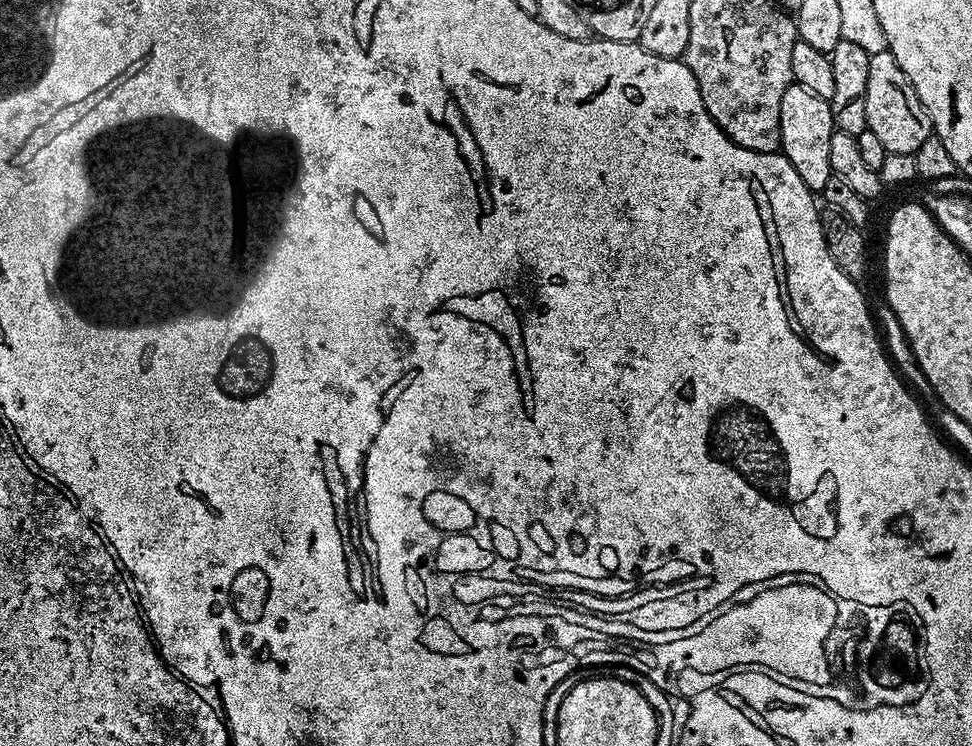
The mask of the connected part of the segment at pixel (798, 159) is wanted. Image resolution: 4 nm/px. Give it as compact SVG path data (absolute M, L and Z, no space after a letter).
M793 82L786 94L782 94L782 110L780 111L780 152L788 159L790 166L798 170L798 178L806 182L813 194L823 193L826 182L833 176L830 170L830 138L836 131L836 123L832 117L832 105L827 100L818 98L818 94L810 94L802 85Z

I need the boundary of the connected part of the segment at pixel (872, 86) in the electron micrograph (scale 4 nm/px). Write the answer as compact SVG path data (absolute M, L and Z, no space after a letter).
M885 50L870 56L870 78L866 78L864 101L868 131L879 138L888 153L914 154L926 138L934 135L930 118L918 94L914 94L914 86L902 74L892 52Z

